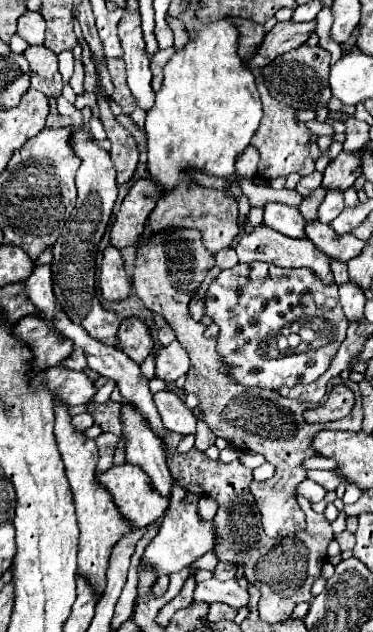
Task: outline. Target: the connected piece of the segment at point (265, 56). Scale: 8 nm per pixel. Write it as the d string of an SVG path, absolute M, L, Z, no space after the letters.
M277 22L277 26L267 32L265 42L261 46L261 50L257 50L257 54L251 60L245 60L249 68L263 68L269 62L273 62L277 56L295 50L299 46L303 46L309 36L315 32L317 22Z

